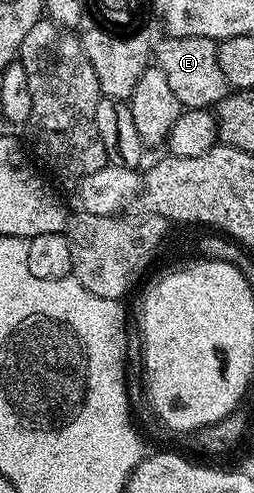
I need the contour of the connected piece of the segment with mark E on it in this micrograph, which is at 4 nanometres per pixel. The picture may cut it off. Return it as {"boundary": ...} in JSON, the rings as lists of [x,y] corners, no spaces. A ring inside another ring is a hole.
{"boundary":[[[162,37],[152,51],[153,62],[168,77],[168,86],[186,109],[213,108],[228,93],[224,72],[220,70],[218,43],[208,37]]]}

